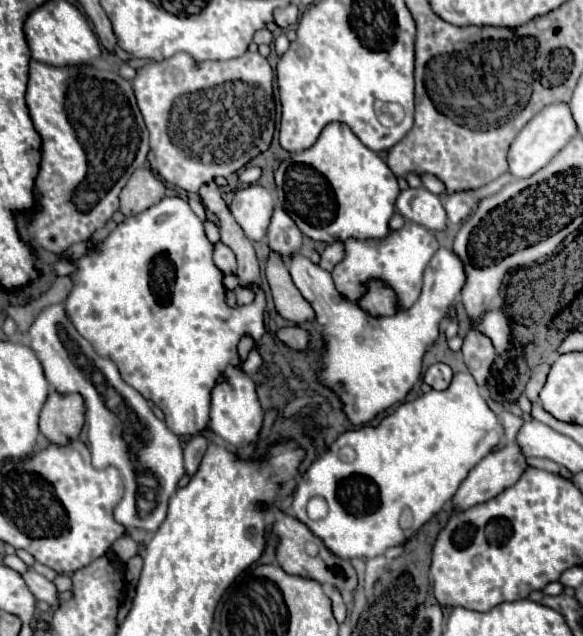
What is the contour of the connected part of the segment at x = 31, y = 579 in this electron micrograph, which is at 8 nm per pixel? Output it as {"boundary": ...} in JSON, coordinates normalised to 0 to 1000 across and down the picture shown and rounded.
{"boundary":[[[48,895],[45,901],[38,901],[38,907],[41,907],[41,914],[45,914],[45,920],[48,920],[48,926],[55,929],[55,936],[65,942],[65,945],[79,945],[82,951],[99,951],[99,929],[96,929],[96,923],[93,923],[93,917],[89,914],[82,914],[79,907],[72,907],[72,904],[65,904],[58,895]]]}

